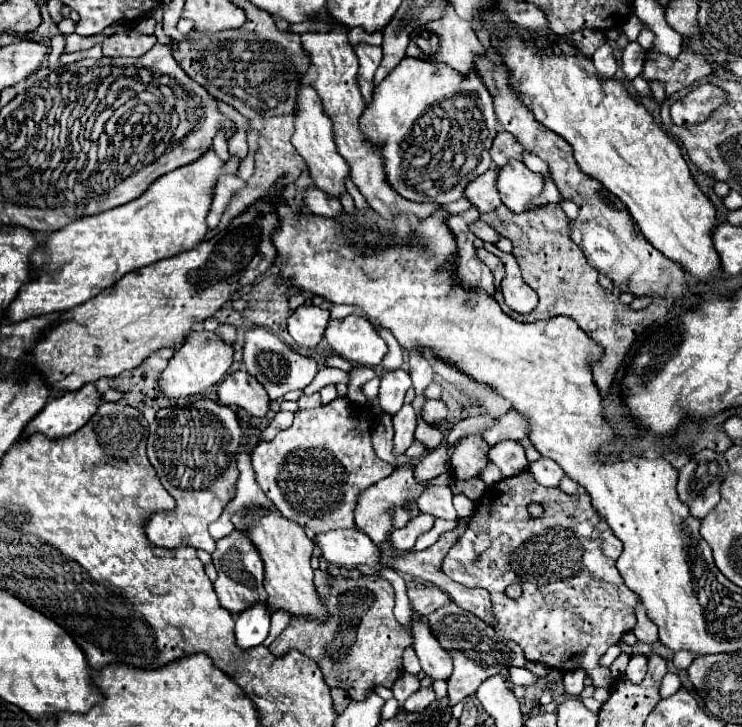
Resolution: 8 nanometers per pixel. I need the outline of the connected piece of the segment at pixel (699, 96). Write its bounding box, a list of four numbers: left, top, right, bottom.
[670,85,724,125]

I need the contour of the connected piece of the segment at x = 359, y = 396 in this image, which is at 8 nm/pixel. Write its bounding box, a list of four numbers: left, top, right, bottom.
[346,365,374,406]

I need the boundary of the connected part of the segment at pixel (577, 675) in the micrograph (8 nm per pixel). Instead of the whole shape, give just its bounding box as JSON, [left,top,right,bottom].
[563,669,587,695]

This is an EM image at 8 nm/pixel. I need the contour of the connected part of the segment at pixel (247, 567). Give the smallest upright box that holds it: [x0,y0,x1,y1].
[212,531,272,613]

